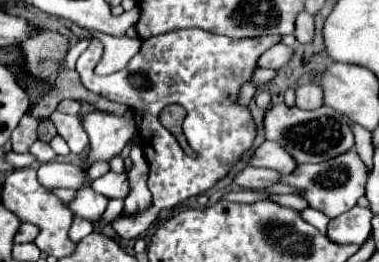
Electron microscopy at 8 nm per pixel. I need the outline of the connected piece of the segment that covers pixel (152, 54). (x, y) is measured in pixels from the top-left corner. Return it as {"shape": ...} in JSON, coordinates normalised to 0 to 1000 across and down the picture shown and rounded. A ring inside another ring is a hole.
{"shape":[[[533,111],[449,118],[438,134],[375,156],[369,195],[338,233],[332,263],[285,294],[264,294],[248,279],[253,240],[269,225],[264,156],[237,149],[232,187],[206,218],[201,240],[216,324],[253,363],[327,393],[332,408],[375,431],[364,515],[396,637],[391,721],[401,737],[401,775],[375,805],[311,821],[290,851],[317,905],[359,912],[396,866],[427,798],[449,798],[464,775],[554,721],[602,660],[602,637],[660,569],[675,492],[654,416],[623,393],[628,347],[633,324],[665,294],[681,210],[691,210],[691,195],[723,164],[734,164],[734,141],[596,149],[580,134],[554,134]],[[454,393],[470,393],[491,416],[491,531],[522,584],[522,607],[485,592],[459,515],[417,462],[417,431]]]}

